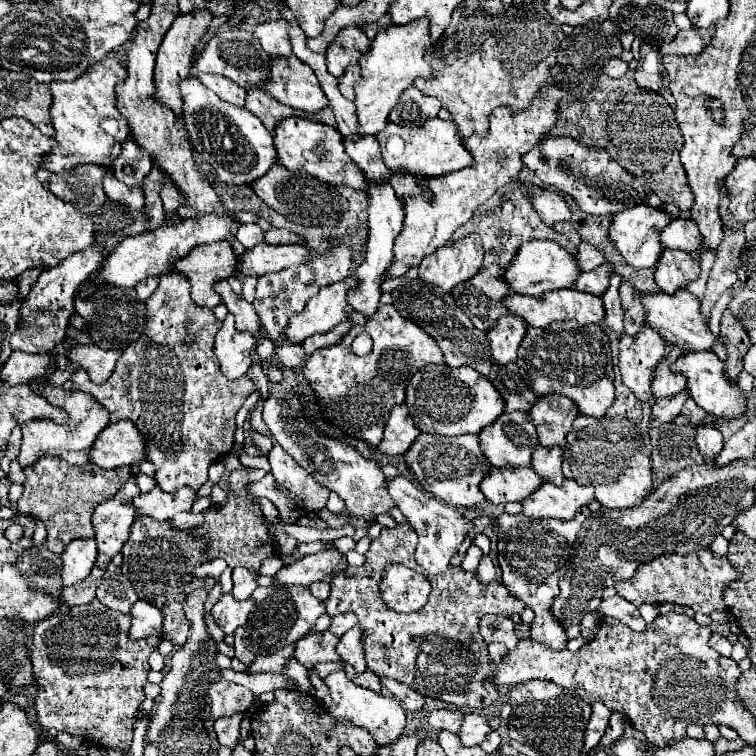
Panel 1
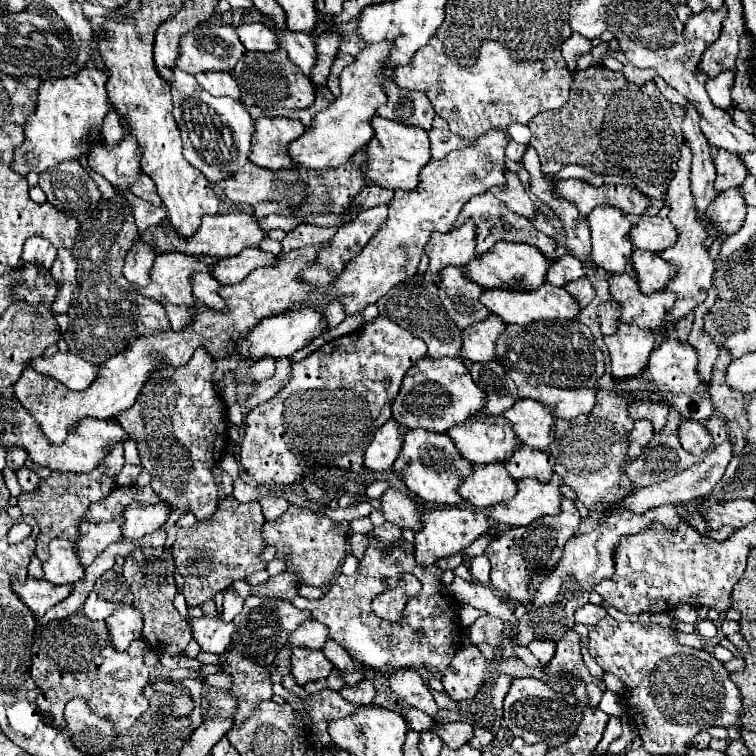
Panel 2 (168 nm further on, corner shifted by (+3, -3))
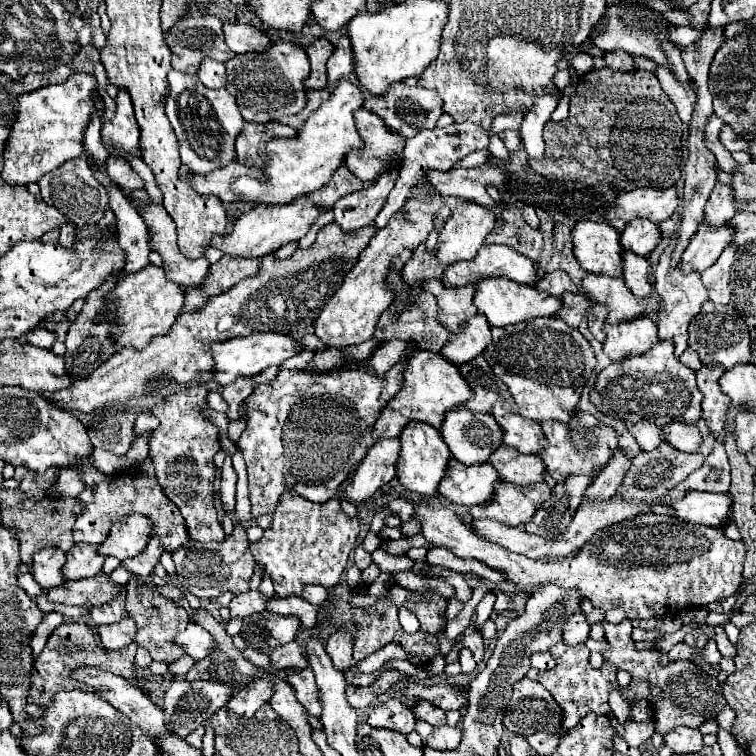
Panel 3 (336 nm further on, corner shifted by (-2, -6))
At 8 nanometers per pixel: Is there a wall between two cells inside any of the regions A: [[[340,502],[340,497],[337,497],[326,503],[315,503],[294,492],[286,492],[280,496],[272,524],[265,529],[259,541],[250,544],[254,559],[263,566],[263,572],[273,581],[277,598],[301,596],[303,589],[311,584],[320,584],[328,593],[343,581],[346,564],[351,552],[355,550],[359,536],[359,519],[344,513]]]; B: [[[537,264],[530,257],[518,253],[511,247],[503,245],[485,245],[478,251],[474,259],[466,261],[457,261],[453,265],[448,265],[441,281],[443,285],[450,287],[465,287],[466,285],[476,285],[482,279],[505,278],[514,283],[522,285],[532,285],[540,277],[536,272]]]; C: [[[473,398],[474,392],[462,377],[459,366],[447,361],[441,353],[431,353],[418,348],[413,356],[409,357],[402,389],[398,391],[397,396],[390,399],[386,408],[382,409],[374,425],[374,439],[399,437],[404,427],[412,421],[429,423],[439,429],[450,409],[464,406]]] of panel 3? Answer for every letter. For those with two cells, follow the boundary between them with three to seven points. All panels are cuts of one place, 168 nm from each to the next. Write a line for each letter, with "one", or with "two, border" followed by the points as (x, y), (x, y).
A: one
B: one
C: one

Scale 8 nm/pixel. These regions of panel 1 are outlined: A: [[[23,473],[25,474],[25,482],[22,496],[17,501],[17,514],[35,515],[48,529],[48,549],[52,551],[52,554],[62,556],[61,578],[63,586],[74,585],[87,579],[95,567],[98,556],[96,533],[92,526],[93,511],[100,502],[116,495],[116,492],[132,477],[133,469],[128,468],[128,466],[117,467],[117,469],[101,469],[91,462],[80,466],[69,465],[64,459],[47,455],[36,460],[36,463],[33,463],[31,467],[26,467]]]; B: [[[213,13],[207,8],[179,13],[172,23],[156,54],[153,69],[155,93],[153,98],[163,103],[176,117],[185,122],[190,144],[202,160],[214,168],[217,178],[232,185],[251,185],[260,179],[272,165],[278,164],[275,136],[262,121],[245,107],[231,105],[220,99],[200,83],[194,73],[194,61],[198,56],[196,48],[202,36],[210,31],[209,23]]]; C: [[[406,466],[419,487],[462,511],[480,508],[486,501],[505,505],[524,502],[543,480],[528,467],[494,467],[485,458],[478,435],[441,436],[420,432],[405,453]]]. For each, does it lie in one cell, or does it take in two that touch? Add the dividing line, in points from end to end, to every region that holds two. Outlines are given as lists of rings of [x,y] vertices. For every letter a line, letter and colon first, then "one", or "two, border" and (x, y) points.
A: two, border (94, 538), (75, 538), (63, 549), (61, 554)
B: two, border (193, 73), (191, 72), (187, 75), (179, 84), (180, 98), (183, 101), (181, 117)
C: two, border (491, 466), (479, 483), (479, 490), (486, 500)

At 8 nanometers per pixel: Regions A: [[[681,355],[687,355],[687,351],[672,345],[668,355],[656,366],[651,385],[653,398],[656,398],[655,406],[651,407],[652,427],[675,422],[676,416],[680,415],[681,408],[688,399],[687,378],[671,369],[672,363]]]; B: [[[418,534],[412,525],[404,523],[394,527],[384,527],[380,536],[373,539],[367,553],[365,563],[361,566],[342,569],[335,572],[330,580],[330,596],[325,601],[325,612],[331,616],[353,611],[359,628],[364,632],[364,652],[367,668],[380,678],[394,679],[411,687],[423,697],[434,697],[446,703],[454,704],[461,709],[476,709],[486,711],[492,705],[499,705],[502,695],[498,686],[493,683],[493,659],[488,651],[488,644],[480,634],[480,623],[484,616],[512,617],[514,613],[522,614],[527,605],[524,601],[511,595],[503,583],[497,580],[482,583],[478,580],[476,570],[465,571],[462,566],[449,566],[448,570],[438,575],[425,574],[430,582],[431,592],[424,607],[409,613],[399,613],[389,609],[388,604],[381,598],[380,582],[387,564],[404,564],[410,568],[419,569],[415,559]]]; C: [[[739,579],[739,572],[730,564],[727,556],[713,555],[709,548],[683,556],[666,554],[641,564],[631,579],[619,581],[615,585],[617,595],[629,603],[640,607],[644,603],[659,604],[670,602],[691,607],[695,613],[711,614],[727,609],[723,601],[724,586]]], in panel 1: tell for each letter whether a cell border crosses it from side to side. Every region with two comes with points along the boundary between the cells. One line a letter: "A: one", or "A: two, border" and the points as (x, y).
A: two, border (685, 388), (669, 397), (656, 400)
B: one
C: one

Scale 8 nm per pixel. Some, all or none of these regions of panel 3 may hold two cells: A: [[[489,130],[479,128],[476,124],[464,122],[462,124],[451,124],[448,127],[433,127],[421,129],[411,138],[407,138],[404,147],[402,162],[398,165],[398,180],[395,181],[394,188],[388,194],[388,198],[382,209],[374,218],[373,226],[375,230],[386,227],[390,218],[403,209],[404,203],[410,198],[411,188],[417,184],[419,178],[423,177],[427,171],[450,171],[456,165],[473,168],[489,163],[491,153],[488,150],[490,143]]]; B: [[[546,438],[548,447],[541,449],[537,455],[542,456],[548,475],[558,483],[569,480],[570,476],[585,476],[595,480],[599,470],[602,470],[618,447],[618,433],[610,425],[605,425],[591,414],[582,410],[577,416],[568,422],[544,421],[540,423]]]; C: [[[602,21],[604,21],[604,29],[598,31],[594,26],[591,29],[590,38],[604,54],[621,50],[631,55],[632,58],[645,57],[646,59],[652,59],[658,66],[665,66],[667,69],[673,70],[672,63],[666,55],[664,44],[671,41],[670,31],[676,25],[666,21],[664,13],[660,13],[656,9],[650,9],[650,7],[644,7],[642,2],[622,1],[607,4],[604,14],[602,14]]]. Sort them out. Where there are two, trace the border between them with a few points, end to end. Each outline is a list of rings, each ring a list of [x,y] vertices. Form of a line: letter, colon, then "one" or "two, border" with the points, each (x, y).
A: two, border (486, 148), (469, 152), (457, 164)
B: one
C: one

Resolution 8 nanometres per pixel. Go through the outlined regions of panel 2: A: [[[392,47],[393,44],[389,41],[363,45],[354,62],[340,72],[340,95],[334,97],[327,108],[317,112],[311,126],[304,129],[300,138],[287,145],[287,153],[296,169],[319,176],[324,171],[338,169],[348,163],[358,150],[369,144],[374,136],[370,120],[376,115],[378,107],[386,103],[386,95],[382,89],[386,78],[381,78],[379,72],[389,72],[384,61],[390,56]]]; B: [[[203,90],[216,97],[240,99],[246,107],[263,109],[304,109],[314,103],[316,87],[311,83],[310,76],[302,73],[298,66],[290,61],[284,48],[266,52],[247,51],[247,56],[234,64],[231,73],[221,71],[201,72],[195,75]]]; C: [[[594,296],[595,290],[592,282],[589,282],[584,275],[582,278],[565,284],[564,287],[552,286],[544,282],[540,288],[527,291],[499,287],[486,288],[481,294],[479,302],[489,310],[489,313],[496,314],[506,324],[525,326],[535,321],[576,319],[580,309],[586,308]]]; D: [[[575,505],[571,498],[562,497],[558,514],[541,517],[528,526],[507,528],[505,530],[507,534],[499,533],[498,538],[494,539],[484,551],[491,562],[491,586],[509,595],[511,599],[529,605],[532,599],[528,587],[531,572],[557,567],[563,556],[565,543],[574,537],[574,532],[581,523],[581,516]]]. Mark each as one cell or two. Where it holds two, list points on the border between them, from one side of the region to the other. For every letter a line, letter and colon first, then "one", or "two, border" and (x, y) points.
A: one
B: two, border (231, 73), (240, 89), (240, 99)
C: two, border (564, 287), (573, 298), (580, 308)
D: one

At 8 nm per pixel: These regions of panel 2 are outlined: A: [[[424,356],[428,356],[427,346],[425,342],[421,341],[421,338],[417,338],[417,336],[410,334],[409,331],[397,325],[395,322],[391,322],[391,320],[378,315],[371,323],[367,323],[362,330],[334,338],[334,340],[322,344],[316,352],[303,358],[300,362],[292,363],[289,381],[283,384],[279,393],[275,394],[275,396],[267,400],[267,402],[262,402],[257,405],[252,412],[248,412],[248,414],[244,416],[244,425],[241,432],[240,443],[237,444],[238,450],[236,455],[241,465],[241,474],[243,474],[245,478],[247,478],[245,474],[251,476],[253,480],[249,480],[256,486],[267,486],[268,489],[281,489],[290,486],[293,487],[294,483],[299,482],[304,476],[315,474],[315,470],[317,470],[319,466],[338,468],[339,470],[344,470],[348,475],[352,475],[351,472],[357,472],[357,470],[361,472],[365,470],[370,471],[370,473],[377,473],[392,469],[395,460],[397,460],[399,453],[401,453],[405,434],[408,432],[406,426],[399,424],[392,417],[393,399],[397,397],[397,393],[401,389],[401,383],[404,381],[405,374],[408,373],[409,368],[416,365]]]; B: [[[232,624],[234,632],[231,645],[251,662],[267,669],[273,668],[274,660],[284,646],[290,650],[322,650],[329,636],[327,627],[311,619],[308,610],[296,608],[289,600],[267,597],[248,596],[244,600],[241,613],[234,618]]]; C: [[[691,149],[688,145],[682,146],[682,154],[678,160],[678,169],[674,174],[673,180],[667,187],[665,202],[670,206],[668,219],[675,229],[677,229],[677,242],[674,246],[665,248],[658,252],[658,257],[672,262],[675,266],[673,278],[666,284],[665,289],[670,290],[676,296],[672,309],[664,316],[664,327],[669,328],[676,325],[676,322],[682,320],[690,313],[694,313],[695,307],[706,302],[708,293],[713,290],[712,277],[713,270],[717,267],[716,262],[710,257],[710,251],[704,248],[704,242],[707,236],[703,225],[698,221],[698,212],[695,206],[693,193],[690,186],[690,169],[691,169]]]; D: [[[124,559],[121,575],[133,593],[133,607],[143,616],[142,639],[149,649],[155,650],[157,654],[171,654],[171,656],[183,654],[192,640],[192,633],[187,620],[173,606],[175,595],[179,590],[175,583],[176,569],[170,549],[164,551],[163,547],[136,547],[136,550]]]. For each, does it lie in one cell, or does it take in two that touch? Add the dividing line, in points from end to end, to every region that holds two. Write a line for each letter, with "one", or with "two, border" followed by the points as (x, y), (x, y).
A: two, border (392, 417), (372, 436), (364, 449), (362, 462), (364, 469)
B: two, border (310, 619), (305, 619), (286, 638), (285, 645)
C: one
D: one

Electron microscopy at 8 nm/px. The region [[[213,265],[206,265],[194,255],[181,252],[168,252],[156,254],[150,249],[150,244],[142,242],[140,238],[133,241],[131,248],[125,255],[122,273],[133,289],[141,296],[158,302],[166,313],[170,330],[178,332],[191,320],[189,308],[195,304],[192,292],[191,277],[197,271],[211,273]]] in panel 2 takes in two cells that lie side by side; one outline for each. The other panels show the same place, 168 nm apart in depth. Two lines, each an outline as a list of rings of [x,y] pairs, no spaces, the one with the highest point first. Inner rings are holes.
[[[140,238],[136,239],[125,255],[123,276],[134,285],[146,285],[156,255],[155,251],[150,249],[150,244],[142,242]]]
[[[181,252],[158,253],[153,261],[152,269],[149,271],[148,283],[146,285],[134,285],[133,289],[141,296],[158,302],[166,313],[170,330],[178,332],[191,320],[189,308],[195,304],[192,292],[191,277],[197,271],[211,273],[213,265],[206,265],[194,255]]]

